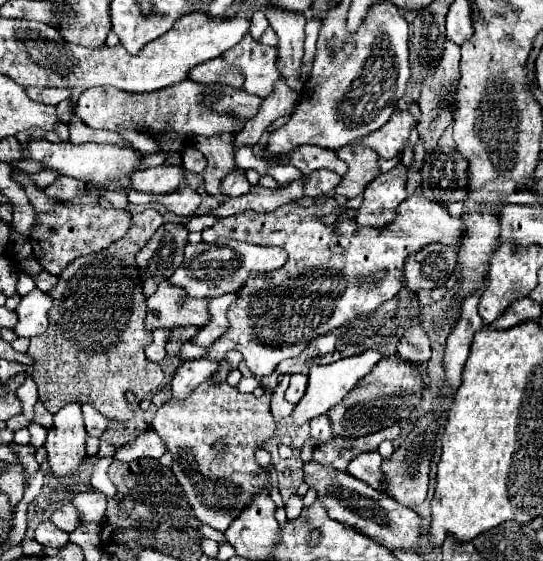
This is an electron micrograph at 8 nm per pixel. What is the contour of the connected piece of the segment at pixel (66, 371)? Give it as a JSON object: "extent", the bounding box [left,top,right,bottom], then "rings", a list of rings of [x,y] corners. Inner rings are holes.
{"extent":[27,207,163,421],"rings":[[[149,207],[135,213],[125,237],[95,255],[75,259],[49,291],[53,297],[49,329],[43,335],[31,337],[27,351],[33,359],[31,375],[39,389],[39,401],[49,413],[57,413],[63,405],[77,401],[81,405],[91,403],[109,419],[127,421],[133,417],[127,393],[143,401],[161,387],[161,367],[158,363],[149,363],[143,353],[147,343],[151,343],[151,333],[145,331],[143,323],[145,295],[135,265],[135,251],[139,251],[163,223],[163,215],[157,209]]]}

